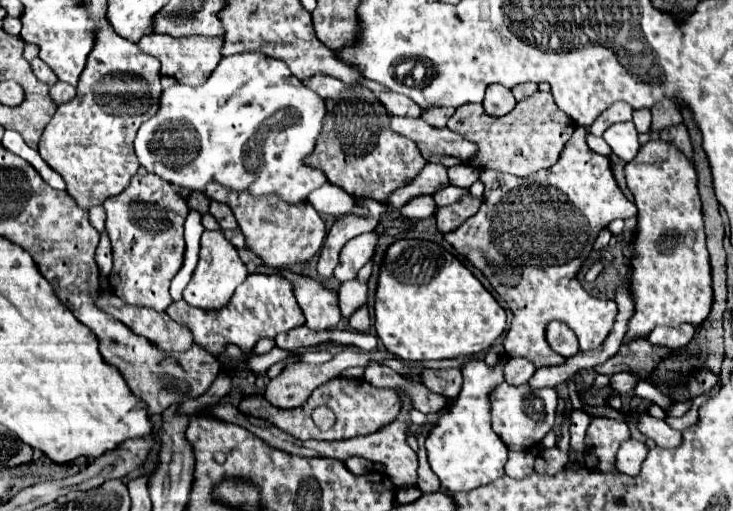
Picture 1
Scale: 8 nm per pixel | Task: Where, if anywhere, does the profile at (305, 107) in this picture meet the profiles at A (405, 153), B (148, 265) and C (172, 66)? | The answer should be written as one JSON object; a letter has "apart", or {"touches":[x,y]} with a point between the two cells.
{"A":{"touches":[319,134]},"B":{"touches":[159,176]},"C":{"touches":[205,80]}}

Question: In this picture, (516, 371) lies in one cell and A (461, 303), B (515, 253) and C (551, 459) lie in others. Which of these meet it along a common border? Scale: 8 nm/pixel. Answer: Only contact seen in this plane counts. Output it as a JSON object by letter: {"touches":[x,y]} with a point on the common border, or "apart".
{"A":"apart","B":{"touches":[525,359]},"C":"apart"}

